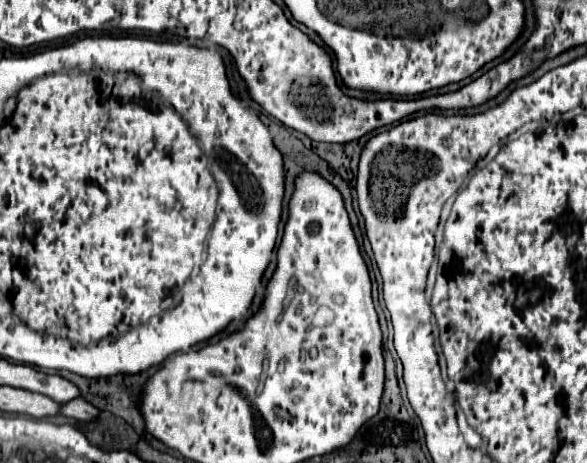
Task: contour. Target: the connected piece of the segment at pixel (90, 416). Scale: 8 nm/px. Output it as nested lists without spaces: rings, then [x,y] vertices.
[[[81,397],[71,399],[67,403],[61,403],[59,413],[65,415],[65,417],[73,417],[77,421],[93,421],[99,415],[99,411],[91,403],[87,403],[85,399],[81,399]]]

